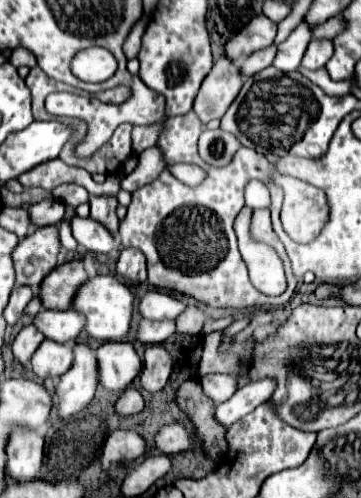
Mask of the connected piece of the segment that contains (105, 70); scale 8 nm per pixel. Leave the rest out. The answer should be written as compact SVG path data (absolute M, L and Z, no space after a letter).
M85 48L71 60L71 72L83 80L107 80L115 74L117 60L105 48Z

